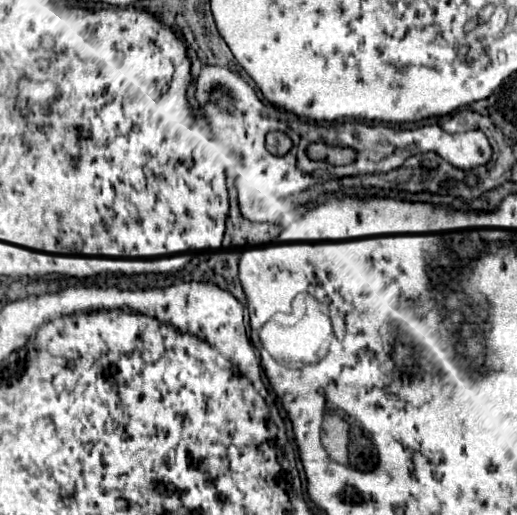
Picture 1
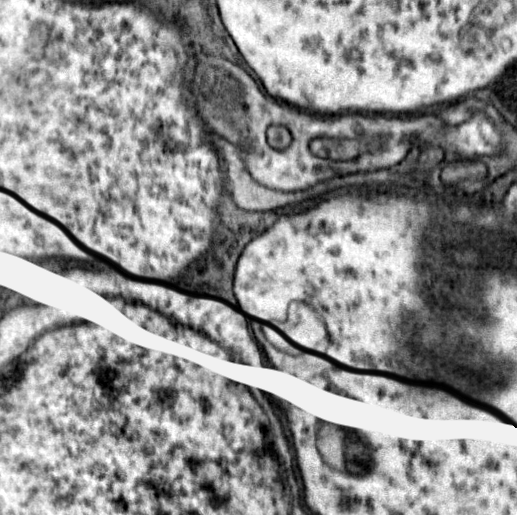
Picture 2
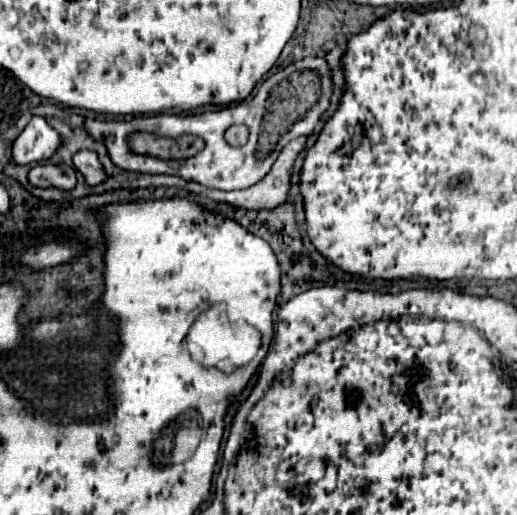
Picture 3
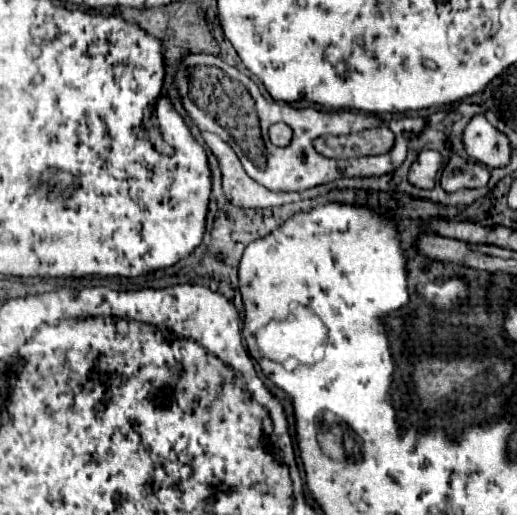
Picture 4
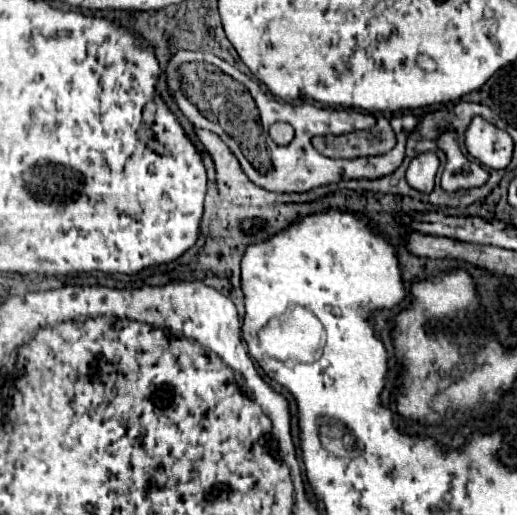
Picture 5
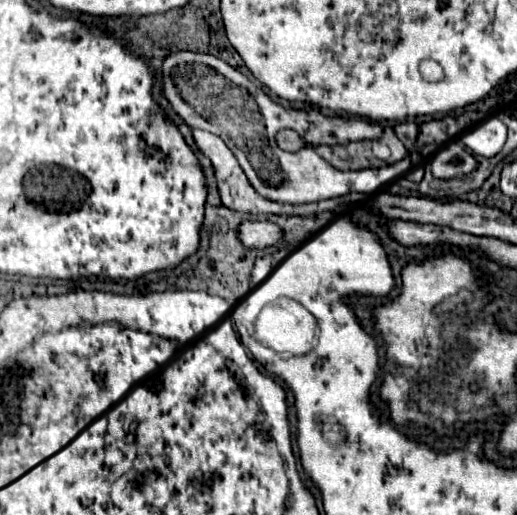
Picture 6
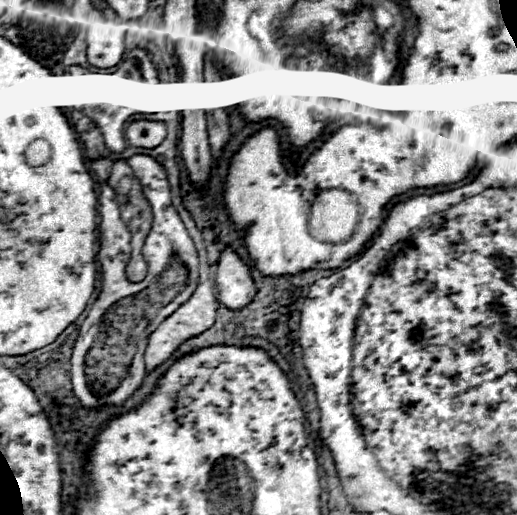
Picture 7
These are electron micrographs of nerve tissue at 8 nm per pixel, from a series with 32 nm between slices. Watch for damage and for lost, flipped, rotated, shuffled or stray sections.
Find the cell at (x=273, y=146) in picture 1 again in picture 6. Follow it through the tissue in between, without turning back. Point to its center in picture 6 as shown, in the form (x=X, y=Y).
(x=290, y=141)

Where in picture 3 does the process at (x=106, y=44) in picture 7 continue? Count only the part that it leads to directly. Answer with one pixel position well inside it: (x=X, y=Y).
(x=44, y=139)

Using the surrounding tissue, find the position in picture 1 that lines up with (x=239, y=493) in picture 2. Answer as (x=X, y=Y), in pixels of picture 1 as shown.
(x=242, y=488)

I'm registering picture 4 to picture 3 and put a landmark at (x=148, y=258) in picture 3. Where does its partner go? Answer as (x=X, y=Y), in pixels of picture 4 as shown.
(x=368, y=258)

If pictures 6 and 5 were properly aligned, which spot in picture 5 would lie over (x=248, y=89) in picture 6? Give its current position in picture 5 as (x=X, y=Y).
(x=245, y=84)

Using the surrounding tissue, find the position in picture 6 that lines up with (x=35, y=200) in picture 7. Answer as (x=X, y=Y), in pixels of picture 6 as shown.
(x=384, y=56)

